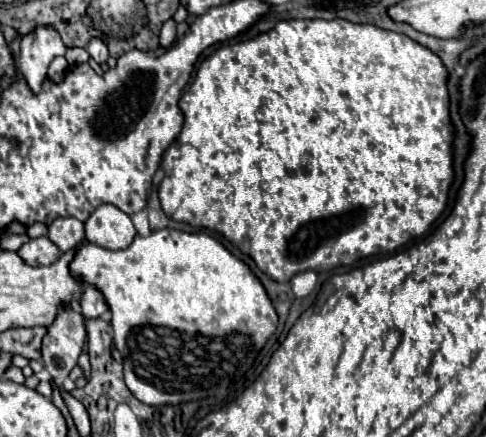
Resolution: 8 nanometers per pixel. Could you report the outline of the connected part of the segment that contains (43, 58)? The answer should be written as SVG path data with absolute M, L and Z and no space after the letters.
M51 25L37 27L33 29L33 33L27 33L21 39L21 57L17 61L17 67L35 93L47 79L49 63L55 57L65 55L65 51L67 47L63 45L59 33Z

